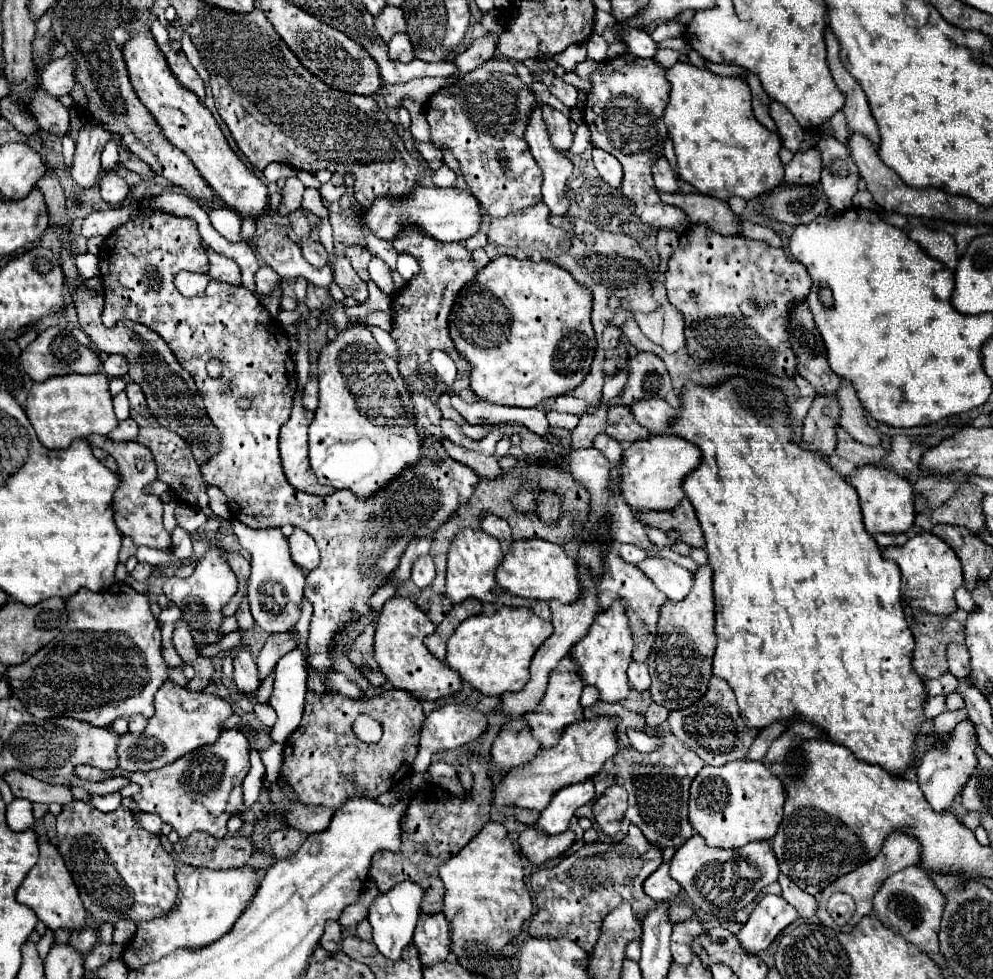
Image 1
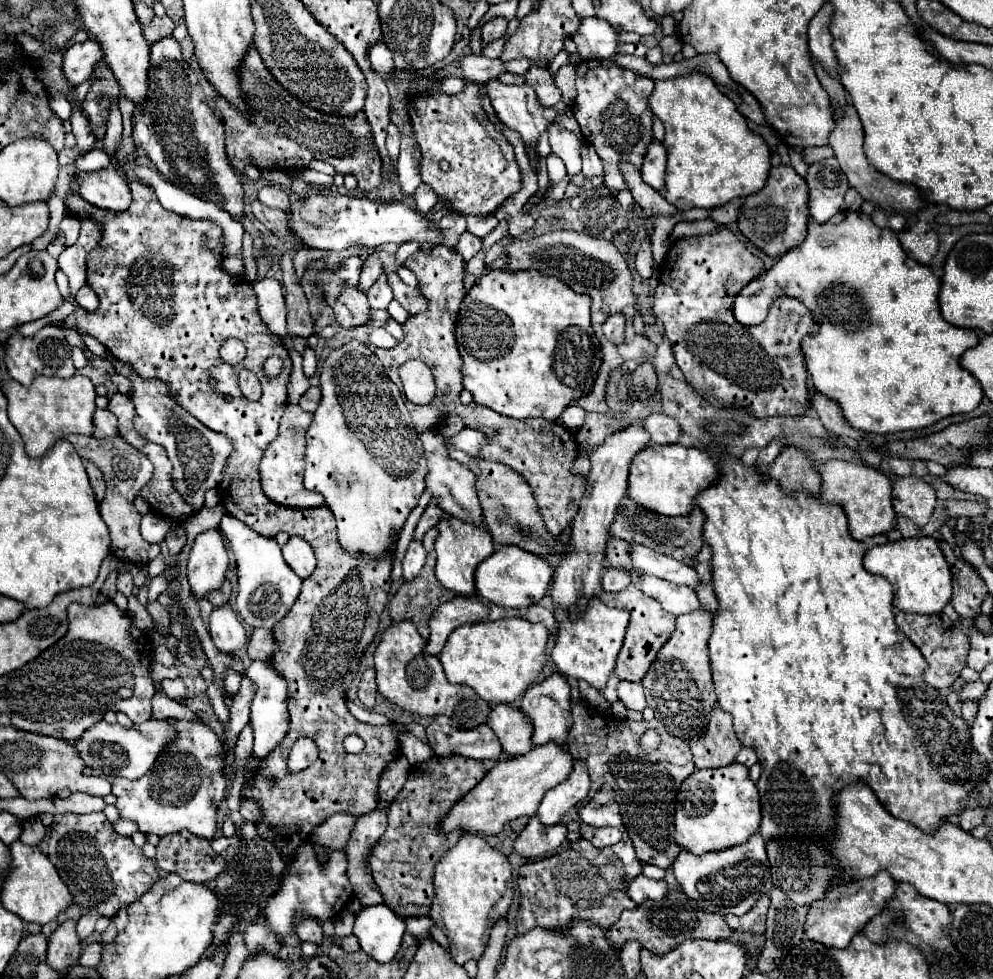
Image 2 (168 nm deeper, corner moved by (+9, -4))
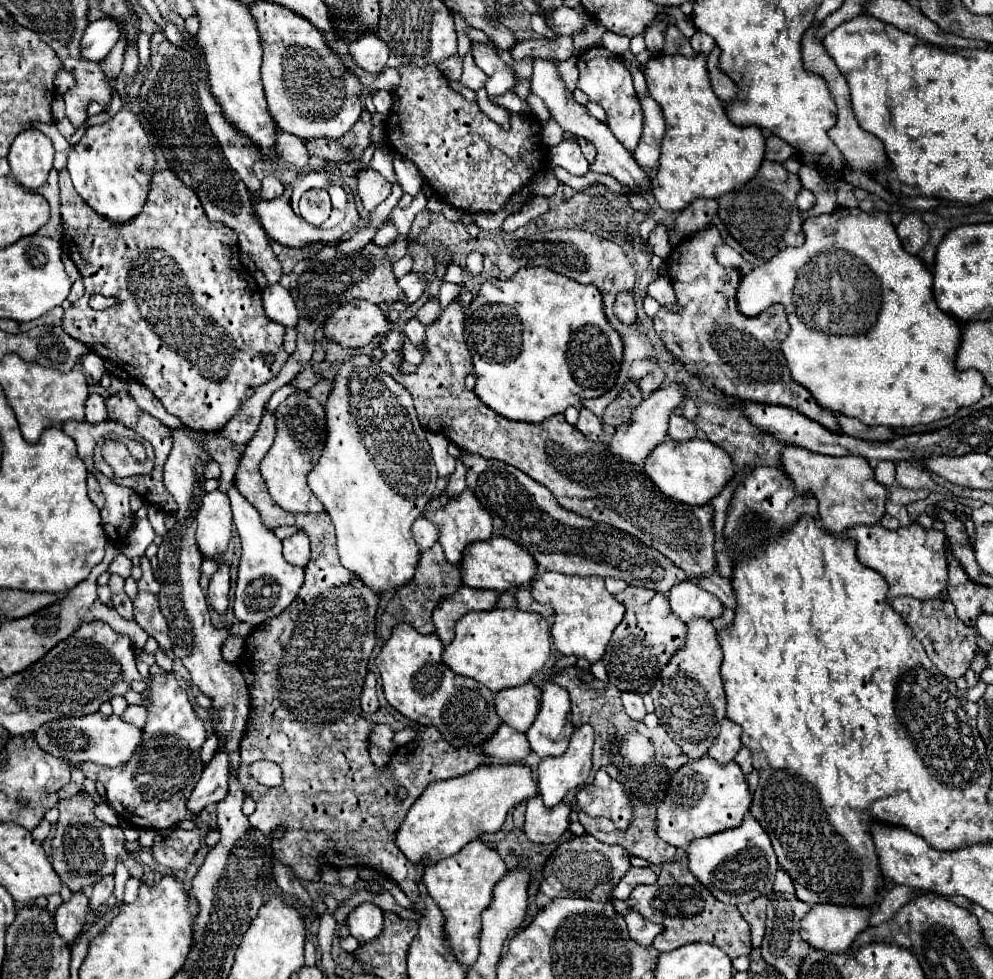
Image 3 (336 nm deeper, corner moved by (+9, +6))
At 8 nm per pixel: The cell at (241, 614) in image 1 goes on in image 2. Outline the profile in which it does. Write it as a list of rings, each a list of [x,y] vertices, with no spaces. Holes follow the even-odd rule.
[[[224,581],[218,591],[212,591],[210,593],[210,603],[214,607],[220,607],[222,603],[226,603],[230,599],[230,593],[232,593],[232,585],[230,585],[230,581]]]

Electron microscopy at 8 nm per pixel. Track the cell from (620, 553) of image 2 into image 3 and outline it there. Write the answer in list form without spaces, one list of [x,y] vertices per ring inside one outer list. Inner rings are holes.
[[[466,451],[460,455],[460,461],[466,467],[466,485],[494,517],[494,535],[512,539],[548,571],[566,575],[622,577],[628,585],[656,589],[660,593],[666,593],[672,585],[676,585],[676,581],[686,579],[686,573],[678,565],[640,539],[606,523],[594,523],[592,519],[560,509],[556,499],[552,499],[552,493],[520,469],[496,459],[482,459],[484,457]]]

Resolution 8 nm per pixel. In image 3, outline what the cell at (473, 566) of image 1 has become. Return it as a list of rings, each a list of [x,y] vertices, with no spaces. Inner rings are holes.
[[[466,489],[462,495],[452,497],[452,499],[446,499],[444,495],[440,495],[436,499],[432,499],[432,503],[426,505],[424,517],[438,527],[438,541],[444,549],[444,555],[446,555],[448,563],[460,565],[462,555],[464,555],[468,545],[472,545],[474,541],[488,541],[488,537],[492,537],[492,517],[480,505],[480,501],[476,501],[476,497],[470,489]]]

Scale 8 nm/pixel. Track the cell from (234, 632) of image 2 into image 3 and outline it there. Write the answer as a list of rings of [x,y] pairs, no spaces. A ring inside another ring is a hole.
[[[220,563],[220,569],[210,581],[208,587],[208,601],[214,607],[218,615],[226,615],[228,611],[228,593],[230,593],[230,575],[228,575],[228,565]]]

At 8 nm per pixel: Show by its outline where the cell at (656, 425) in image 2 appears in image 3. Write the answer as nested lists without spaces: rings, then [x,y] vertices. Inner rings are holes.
[[[670,415],[668,437],[674,441],[688,441],[688,439],[696,437],[696,427],[692,421],[688,421],[682,415]]]

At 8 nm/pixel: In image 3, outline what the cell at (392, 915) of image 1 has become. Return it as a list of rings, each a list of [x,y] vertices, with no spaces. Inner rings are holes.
[[[360,903],[350,915],[348,915],[348,927],[350,935],[356,937],[360,943],[370,943],[378,939],[384,931],[384,911],[374,903]]]

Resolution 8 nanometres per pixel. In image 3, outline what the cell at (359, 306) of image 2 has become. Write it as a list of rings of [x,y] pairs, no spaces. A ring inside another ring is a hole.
[[[354,299],[354,301],[344,303],[324,323],[326,337],[334,339],[336,343],[340,343],[344,347],[364,347],[370,341],[374,341],[376,335],[384,335],[386,331],[388,331],[386,315],[380,311],[380,307],[376,303],[368,303],[364,299]]]

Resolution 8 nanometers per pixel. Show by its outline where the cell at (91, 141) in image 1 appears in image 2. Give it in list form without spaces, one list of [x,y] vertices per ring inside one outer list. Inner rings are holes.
[[[74,109],[72,111],[72,117],[70,117],[70,125],[72,125],[72,133],[76,137],[78,149],[80,151],[90,151],[94,147],[94,135],[92,135],[88,117],[84,117],[82,111],[76,111]]]

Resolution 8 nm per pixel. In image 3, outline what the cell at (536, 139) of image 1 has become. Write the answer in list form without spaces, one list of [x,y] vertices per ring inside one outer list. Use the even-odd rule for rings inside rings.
[[[472,43],[472,55],[474,55],[474,63],[488,75],[488,83],[486,83],[488,97],[498,97],[508,91],[514,93],[516,73],[498,57],[498,53],[492,47]]]

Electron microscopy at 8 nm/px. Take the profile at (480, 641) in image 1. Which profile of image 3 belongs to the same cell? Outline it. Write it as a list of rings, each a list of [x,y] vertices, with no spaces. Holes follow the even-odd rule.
[[[520,609],[470,611],[456,621],[456,637],[444,649],[442,661],[458,675],[472,677],[490,691],[528,683],[550,657],[550,627],[540,613]]]

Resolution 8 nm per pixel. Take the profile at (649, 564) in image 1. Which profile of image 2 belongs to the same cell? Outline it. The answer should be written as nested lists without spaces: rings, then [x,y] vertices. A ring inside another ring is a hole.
[[[640,575],[636,579],[636,585],[650,597],[658,599],[662,603],[662,609],[672,613],[674,617],[692,613],[700,609],[700,601],[690,587],[680,587],[674,583],[668,583],[664,579],[656,579],[652,575]]]

